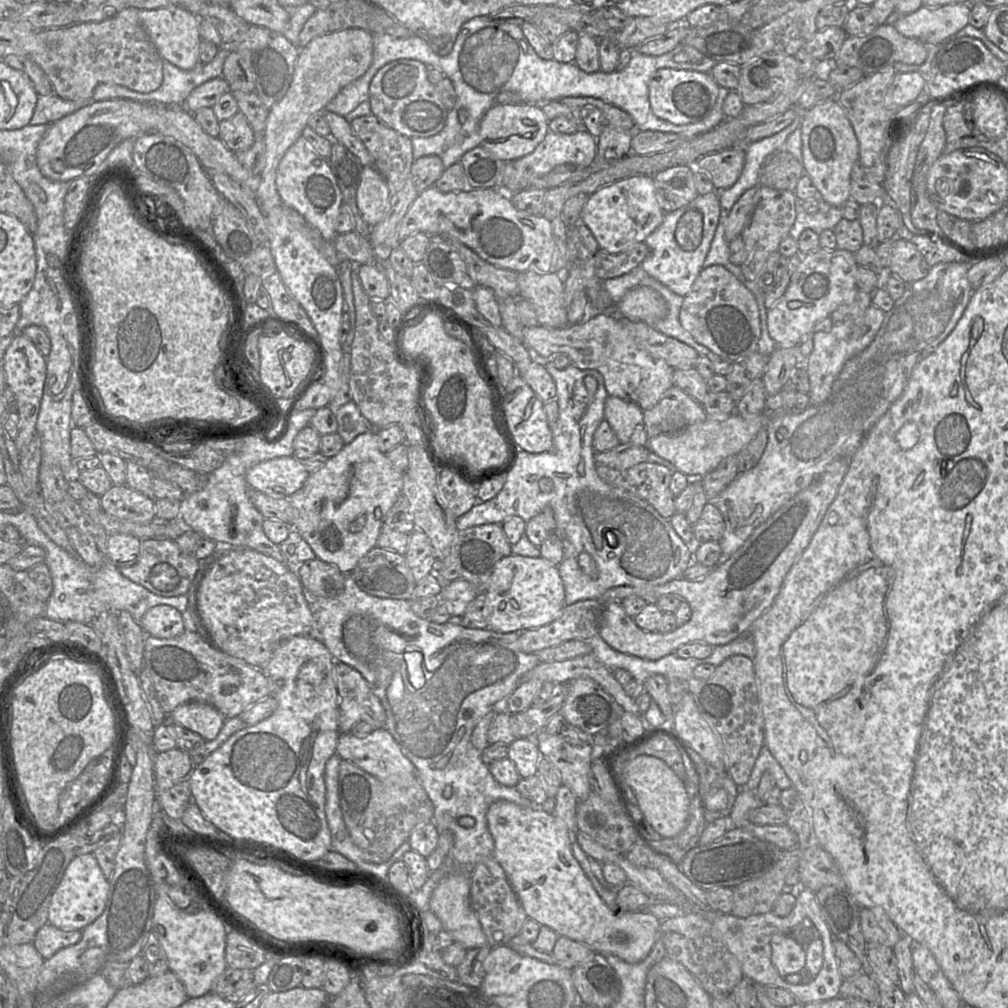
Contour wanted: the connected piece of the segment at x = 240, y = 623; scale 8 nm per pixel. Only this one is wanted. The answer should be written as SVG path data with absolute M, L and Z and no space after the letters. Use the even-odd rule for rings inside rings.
M234 549L204 566L196 589L196 607L200 631L219 650L247 664L263 669L275 648L293 636L309 634L313 617L301 581L293 567L251 549Z

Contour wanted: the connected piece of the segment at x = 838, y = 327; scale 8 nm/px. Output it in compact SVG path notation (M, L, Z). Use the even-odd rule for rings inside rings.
M872 304L869 307L870 310L865 316L859 315L855 318L837 322L830 331L816 332L812 336L813 350L805 358L805 367L810 380L810 391L808 394L811 405L819 405L828 399L832 385L845 363L866 349L877 335L886 313Z

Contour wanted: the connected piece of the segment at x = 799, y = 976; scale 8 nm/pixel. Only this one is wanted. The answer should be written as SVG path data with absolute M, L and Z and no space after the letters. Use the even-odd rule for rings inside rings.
M804 888L796 897L791 913L780 917L772 912L739 918L732 914L716 911L698 912L709 920L718 931L727 949L736 957L744 977L760 986L783 988L794 995L802 1004L825 1001L839 997L843 977L837 966L833 936L821 917L814 892ZM814 926L823 943L823 965L818 975L810 982L803 983L806 951L792 938L789 931L796 927Z

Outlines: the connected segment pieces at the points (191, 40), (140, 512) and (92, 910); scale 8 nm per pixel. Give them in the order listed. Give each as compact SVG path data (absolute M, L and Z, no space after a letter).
M179 5L139 10L140 23L163 60L185 71L191 70L199 64L199 44L202 40L198 30L200 23L198 15Z
M113 485L99 496L100 505L107 514L135 523L150 523L156 519L155 500L126 485Z
M93 854L75 857L65 870L52 896L48 911L48 924L61 930L82 931L103 913L109 888L109 883Z

